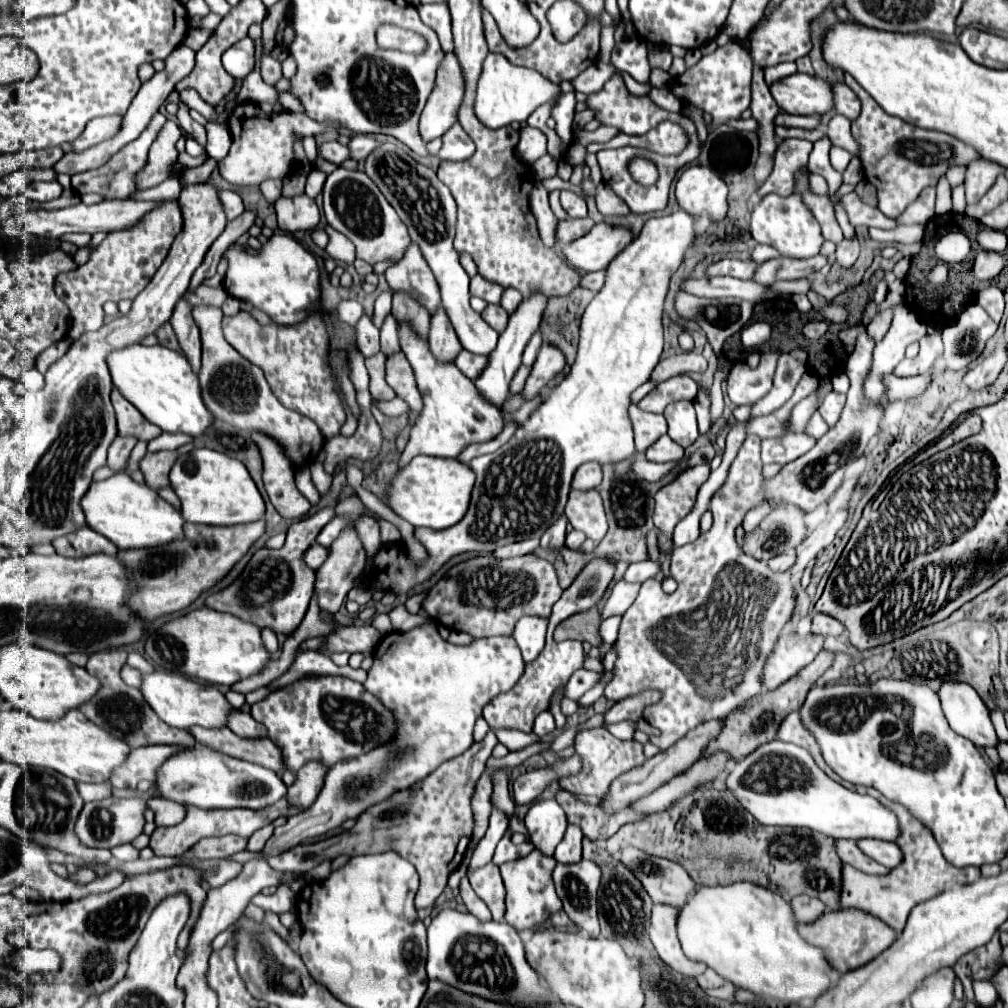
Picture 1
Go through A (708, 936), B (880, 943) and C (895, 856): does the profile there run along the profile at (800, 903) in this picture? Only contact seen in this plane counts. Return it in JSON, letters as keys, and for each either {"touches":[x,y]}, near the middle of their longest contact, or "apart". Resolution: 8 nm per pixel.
{"A":{"touches":[792,912]},"B":{"touches":[813,920]},"C":"apart"}

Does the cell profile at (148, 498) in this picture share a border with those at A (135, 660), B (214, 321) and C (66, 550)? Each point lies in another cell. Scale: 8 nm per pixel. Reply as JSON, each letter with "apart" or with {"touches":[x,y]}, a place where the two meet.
{"A":"apart","B":"apart","C":{"touches":[104,536]}}

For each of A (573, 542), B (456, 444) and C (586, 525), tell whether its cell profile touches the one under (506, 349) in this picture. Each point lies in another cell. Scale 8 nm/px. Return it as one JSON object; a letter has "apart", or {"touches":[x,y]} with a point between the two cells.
{"A":"apart","B":{"touches":[484,397]},"C":"apart"}

